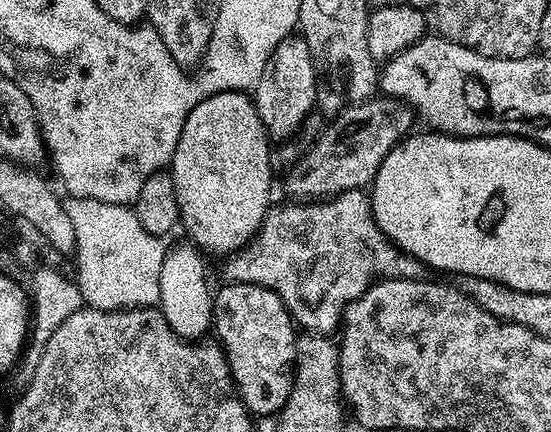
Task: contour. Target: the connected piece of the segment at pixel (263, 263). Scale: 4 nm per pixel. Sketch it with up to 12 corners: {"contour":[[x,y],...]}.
{"contour":[[364,190],[270,206],[225,283],[336,332],[379,279],[420,279]]}

